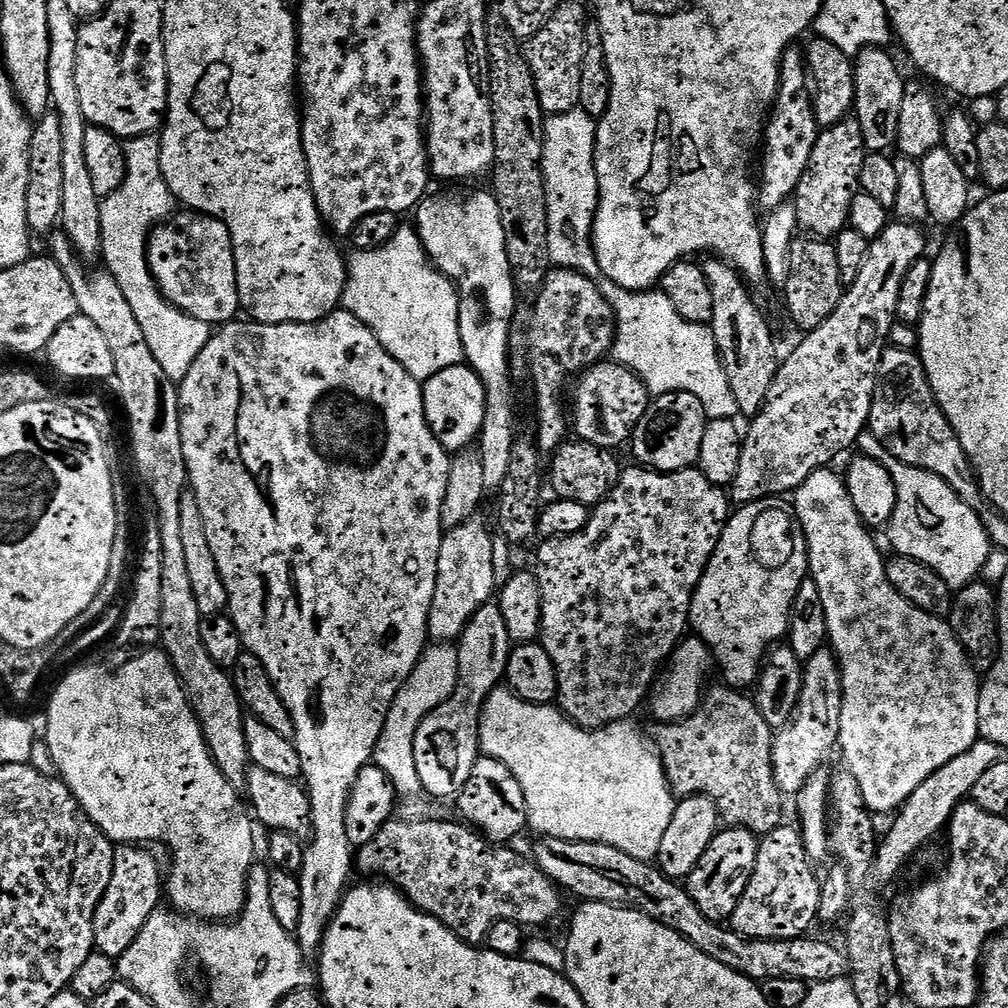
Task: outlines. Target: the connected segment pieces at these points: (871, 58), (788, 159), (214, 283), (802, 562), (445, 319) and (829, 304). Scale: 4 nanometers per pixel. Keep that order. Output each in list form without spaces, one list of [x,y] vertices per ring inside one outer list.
[[[866,48],[854,58],[855,102],[853,115],[859,122],[865,151],[891,151],[896,144],[899,111],[905,94],[906,80],[902,78],[895,62],[885,49]]]
[[[793,46],[784,53],[784,61],[780,63],[780,88],[776,92],[776,102],[768,118],[762,141],[762,156],[764,161],[758,164],[758,204],[761,209],[771,210],[779,204],[789,203],[790,197],[795,193],[798,182],[810,162],[810,154],[814,150],[816,140],[822,131],[816,123],[816,115],[812,109],[812,89],[806,56],[799,47]]]
[[[180,210],[171,218],[157,224],[156,227],[148,233],[148,269],[152,272],[152,276],[156,280],[156,285],[160,288],[160,293],[163,294],[175,308],[182,310],[186,314],[190,314],[190,318],[198,318],[198,322],[206,322],[210,326],[223,326],[233,323],[233,321],[237,319],[236,312],[239,313],[241,307],[238,286],[236,285],[234,246],[230,238],[230,230],[224,223],[217,220],[215,216],[206,216],[204,213],[195,210]]]
[[[761,502],[758,504],[745,504],[737,507],[735,511],[729,515],[728,525],[724,528],[724,533],[720,535],[718,546],[714,550],[714,554],[710,558],[710,562],[704,571],[704,577],[701,578],[699,586],[692,593],[692,614],[690,617],[691,627],[694,629],[695,635],[707,644],[708,649],[712,651],[715,663],[718,668],[724,671],[724,676],[729,685],[737,690],[744,690],[755,685],[761,671],[762,661],[765,659],[766,653],[770,646],[776,646],[781,643],[788,635],[788,618],[792,614],[794,606],[794,598],[800,589],[800,583],[809,575],[808,571],[808,543],[804,537],[799,523],[791,511],[788,512],[780,505],[780,502]]]
[[[397,227],[394,235],[381,248],[356,250],[346,260],[343,307],[354,313],[362,323],[382,342],[382,346],[401,364],[406,371],[421,382],[428,380],[440,370],[454,366],[464,360],[464,347],[460,337],[458,306],[460,298],[451,280],[432,265],[424,247],[420,245],[420,235],[415,227]]]
[[[824,238],[793,239],[790,254],[790,278],[782,286],[784,300],[788,303],[788,316],[801,328],[801,333],[813,332],[838,306],[846,288],[840,282],[838,254],[835,243]]]

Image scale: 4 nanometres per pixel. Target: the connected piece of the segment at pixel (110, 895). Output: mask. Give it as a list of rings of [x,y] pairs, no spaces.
[[[120,846],[116,848],[114,870],[110,886],[106,886],[98,910],[92,917],[94,948],[106,956],[119,958],[138,938],[142,926],[162,904],[162,868],[156,861],[155,851],[144,846]]]

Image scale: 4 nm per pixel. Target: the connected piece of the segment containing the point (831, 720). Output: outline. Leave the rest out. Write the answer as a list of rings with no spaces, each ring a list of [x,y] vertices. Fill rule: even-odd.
[[[825,646],[818,650],[810,659],[803,661],[804,677],[802,678],[802,690],[798,698],[796,714],[792,717],[791,724],[779,729],[772,741],[772,765],[774,766],[774,778],[776,785],[785,797],[795,797],[796,793],[806,786],[806,782],[815,772],[825,767],[824,759],[837,747],[840,738],[840,723],[842,722],[842,674],[840,663],[836,660],[836,654],[831,647]]]

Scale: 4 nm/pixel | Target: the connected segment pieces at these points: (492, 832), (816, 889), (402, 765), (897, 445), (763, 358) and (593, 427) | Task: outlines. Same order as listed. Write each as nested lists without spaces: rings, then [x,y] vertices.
[[[491,754],[477,759],[470,778],[466,778],[466,786],[458,789],[458,796],[463,823],[493,842],[512,842],[520,831],[528,828],[526,794],[522,794],[522,786],[518,786],[518,778],[514,778],[511,768]]]
[[[781,826],[770,830],[769,832],[763,833],[762,839],[758,843],[758,858],[754,862],[754,874],[750,874],[750,882],[746,886],[746,890],[742,894],[742,898],[738,898],[738,906],[734,906],[734,914],[732,915],[730,921],[730,927],[732,931],[737,932],[739,936],[745,936],[751,940],[798,940],[801,939],[805,934],[812,928],[812,923],[817,923],[820,914],[820,882],[821,877],[816,876],[814,869],[814,862],[806,854],[804,849],[804,843],[800,837],[799,827],[792,826],[792,828],[787,828],[787,826]]]
[[[436,642],[425,647],[420,660],[414,666],[410,678],[398,690],[388,711],[380,740],[376,744],[374,764],[381,768],[395,788],[397,797],[416,798],[421,795],[418,766],[414,762],[414,738],[422,721],[432,713],[450,694],[456,685],[458,654],[448,642]]]
[[[885,347],[880,359],[868,428],[890,455],[897,456],[912,468],[935,472],[967,504],[979,505],[982,493],[976,473],[970,467],[968,455],[962,450],[962,442],[956,437],[956,431],[940,409],[940,403],[937,402],[928,381],[924,363],[915,351],[907,352],[904,348],[892,347]]]
[[[705,259],[702,267],[704,277],[714,294],[714,318],[711,322],[712,337],[716,340],[716,349],[720,351],[720,361],[730,382],[730,390],[738,402],[741,417],[757,416],[766,402],[766,394],[776,377],[778,356],[776,344],[772,341],[772,328],[766,317],[760,313],[758,305],[752,301],[749,285],[743,276],[727,264],[725,260]]]
[[[615,362],[594,364],[591,368],[586,369],[585,372],[580,373],[570,392],[570,424],[574,429],[575,439],[585,440],[588,444],[593,444],[599,448],[620,450],[623,444],[625,447],[629,443],[632,431],[634,431],[636,424],[642,418],[642,414],[646,414],[649,403],[649,390],[636,373],[625,368],[623,364]]]

